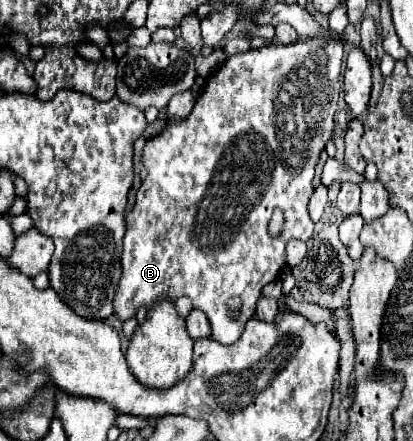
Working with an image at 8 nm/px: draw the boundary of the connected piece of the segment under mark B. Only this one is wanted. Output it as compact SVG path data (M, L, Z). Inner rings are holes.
M327 33L323 37L297 39L295 43L289 43L289 45L281 45L281 43L273 41L267 47L251 49L247 53L233 55L207 79L201 95L195 101L193 111L183 121L169 123L159 135L145 141L143 153L145 153L147 177L143 179L143 183L137 191L137 201L135 201L133 211L127 215L127 233L125 233L125 241L123 241L123 259L121 259L123 275L121 275L121 283L117 289L117 299L115 299L115 315L121 321L127 321L129 317L133 317L137 307L151 307L153 303L157 303L165 295L169 299L189 297L193 301L193 307L205 311L205 315L209 317L211 327L213 327L213 339L217 339L221 343L235 343L241 337L247 321L255 315L255 303L261 297L261 289L267 283L275 281L285 267L287 241L289 239L309 241L313 235L315 225L307 213L307 203L309 203L309 197L313 193L313 175L315 175L315 165L319 161L319 155L325 149L325 145L333 139L335 113L337 113L337 101L339 101L339 91L341 91L339 75L341 75L341 63L343 63L343 45L345 45L343 35ZM277 207L285 215L285 225L283 225L283 233L279 237L271 237L267 227L269 227L269 219L273 215L273 209L277 209ZM235 295L241 297L243 311L237 319L231 319L227 315L227 301Z

